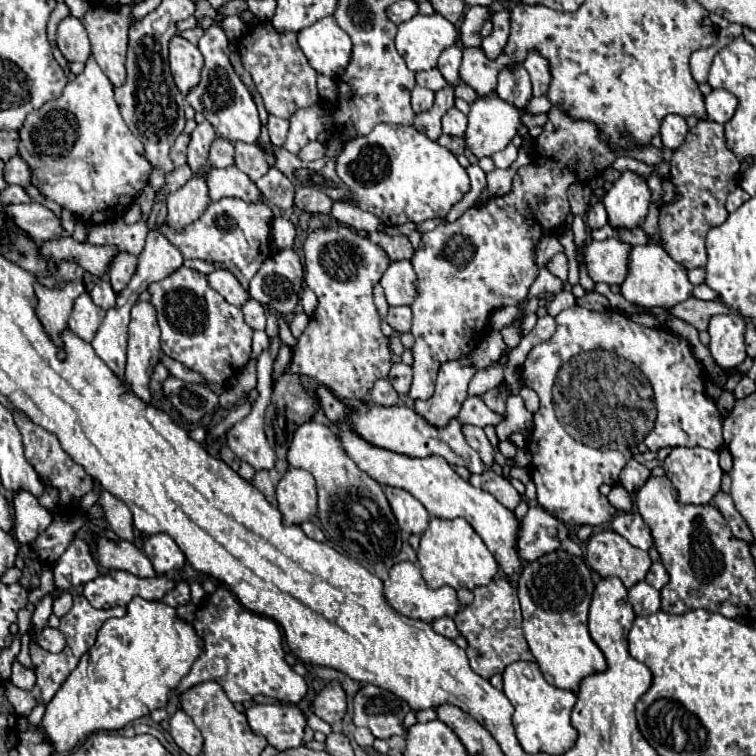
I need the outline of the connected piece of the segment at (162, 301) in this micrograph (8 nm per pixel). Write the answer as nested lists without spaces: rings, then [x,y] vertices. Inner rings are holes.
[[[180,266],[160,282],[152,282],[148,292],[162,330],[162,352],[198,372],[206,380],[206,386],[220,396],[250,360],[254,330],[244,322],[240,308],[214,292],[204,274],[186,266]]]

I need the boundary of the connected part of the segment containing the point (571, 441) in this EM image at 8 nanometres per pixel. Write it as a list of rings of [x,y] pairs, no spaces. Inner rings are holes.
[[[582,306],[562,310],[556,316],[554,336],[534,346],[522,366],[524,386],[536,390],[540,396],[540,410],[534,414],[534,428],[526,442],[526,450],[532,456],[530,476],[538,490],[538,504],[566,526],[600,526],[612,520],[618,510],[598,488],[602,484],[616,486],[618,474],[630,456],[646,452],[646,448],[656,450],[658,446],[702,446],[718,450],[724,442],[722,416],[706,396],[702,378],[704,372],[688,340],[680,334],[642,326],[618,310],[594,312]],[[660,394],[662,402],[656,402]]]

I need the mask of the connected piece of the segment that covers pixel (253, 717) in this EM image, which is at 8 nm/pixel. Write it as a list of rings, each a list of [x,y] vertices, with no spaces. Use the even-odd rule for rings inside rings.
[[[254,704],[244,710],[248,726],[254,734],[264,736],[276,750],[298,748],[304,744],[306,718],[292,704]]]

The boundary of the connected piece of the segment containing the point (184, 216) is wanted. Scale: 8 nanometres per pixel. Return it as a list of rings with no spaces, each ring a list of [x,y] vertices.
[[[206,166],[202,172],[192,176],[180,190],[176,190],[166,198],[166,206],[168,206],[166,224],[172,230],[182,232],[186,226],[198,220],[202,212],[208,208],[210,200],[206,196],[206,184],[202,180],[204,172],[206,172]]]

